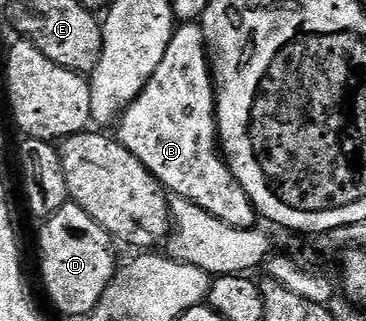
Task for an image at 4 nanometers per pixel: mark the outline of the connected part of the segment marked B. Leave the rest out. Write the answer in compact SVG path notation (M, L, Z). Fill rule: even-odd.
M181 24L174 29L171 44L167 44L167 52L163 52L163 60L137 98L126 107L115 129L117 141L161 181L166 191L195 203L231 228L252 230L258 225L259 215L256 208L251 204L247 192L243 192L239 180L235 180L229 170L228 161L221 152L211 58L205 49L205 31L200 25Z

